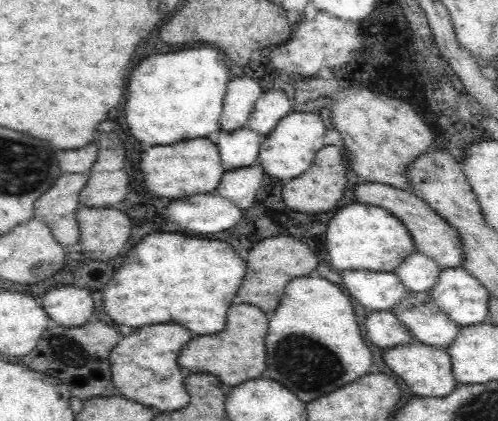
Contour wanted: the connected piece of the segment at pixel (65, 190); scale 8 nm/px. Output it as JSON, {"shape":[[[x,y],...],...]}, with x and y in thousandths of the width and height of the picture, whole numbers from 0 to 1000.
{"shape":[[[127,411],[106,444],[68,482],[68,515],[86,523],[110,568],[127,582],[151,582],[159,570],[159,539],[151,523],[159,458],[175,435],[177,416]]]}

